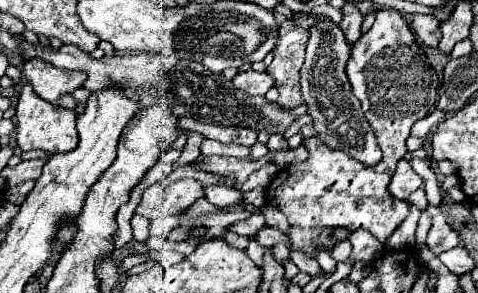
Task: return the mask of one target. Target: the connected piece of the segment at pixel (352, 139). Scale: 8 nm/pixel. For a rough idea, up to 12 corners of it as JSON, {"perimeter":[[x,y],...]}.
{"perimeter":[[328,17],[300,71],[320,139],[362,165],[382,151],[350,89],[350,45]]}

